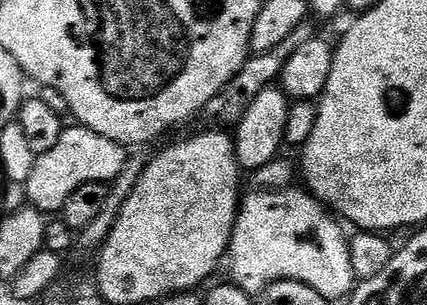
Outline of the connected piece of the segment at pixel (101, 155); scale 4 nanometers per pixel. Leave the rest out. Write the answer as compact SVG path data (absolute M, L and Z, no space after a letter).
M83 125L65 126L58 137L58 145L49 151L41 151L34 161L34 169L30 169L30 177L26 184L27 202L45 213L63 212L66 201L70 201L70 193L87 183L111 184L122 173L129 152L123 146Z

